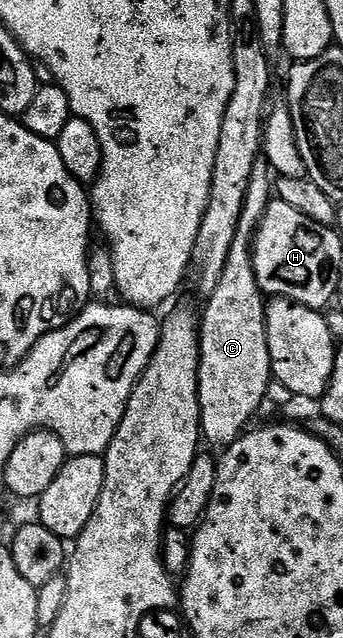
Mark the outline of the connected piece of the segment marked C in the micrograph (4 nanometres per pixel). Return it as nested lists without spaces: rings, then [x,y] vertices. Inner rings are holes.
[[[259,159],[248,183],[248,195],[244,199],[244,211],[240,211],[240,227],[236,227],[236,239],[232,239],[232,251],[228,251],[228,263],[224,263],[224,275],[216,283],[216,291],[205,298],[206,310],[200,313],[198,342],[200,343],[200,367],[198,368],[198,402],[202,420],[201,436],[210,445],[225,447],[237,441],[247,432],[250,420],[258,413],[262,400],[267,400],[272,389],[270,352],[266,334],[267,298],[256,279],[254,270],[254,236],[268,211],[276,185],[272,180],[272,170],[265,160]]]

